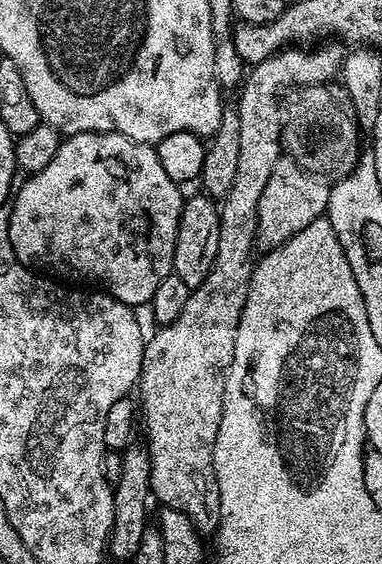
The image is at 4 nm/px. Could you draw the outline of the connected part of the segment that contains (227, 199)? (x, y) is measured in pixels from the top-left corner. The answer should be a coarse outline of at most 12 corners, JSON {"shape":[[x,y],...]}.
{"shape":[[291,45],[246,72],[213,269],[143,349],[150,494],[219,530],[213,445],[286,83],[345,51]]}

